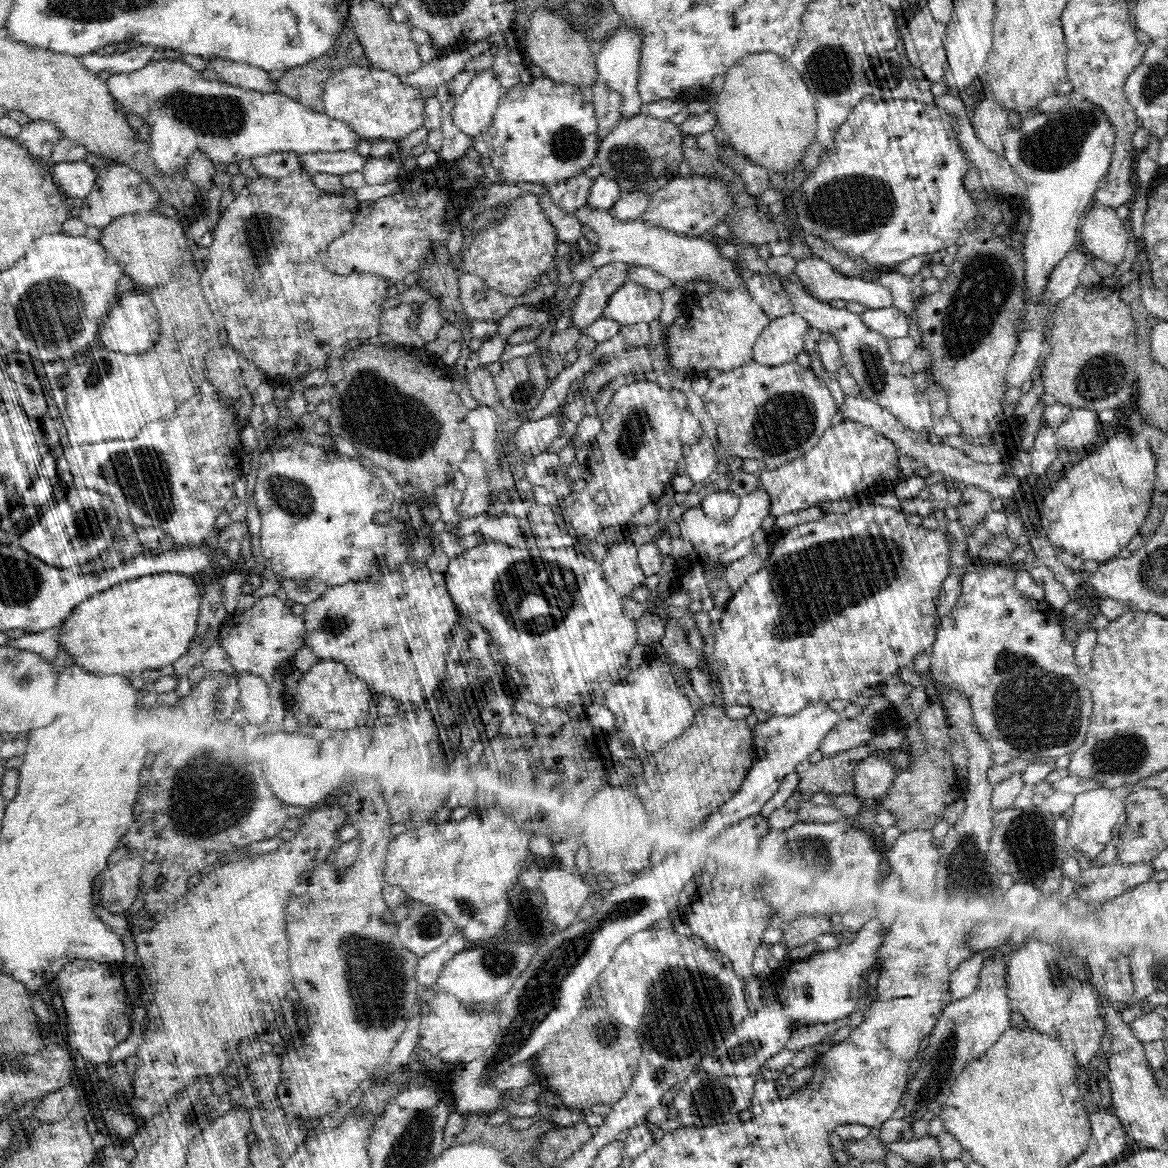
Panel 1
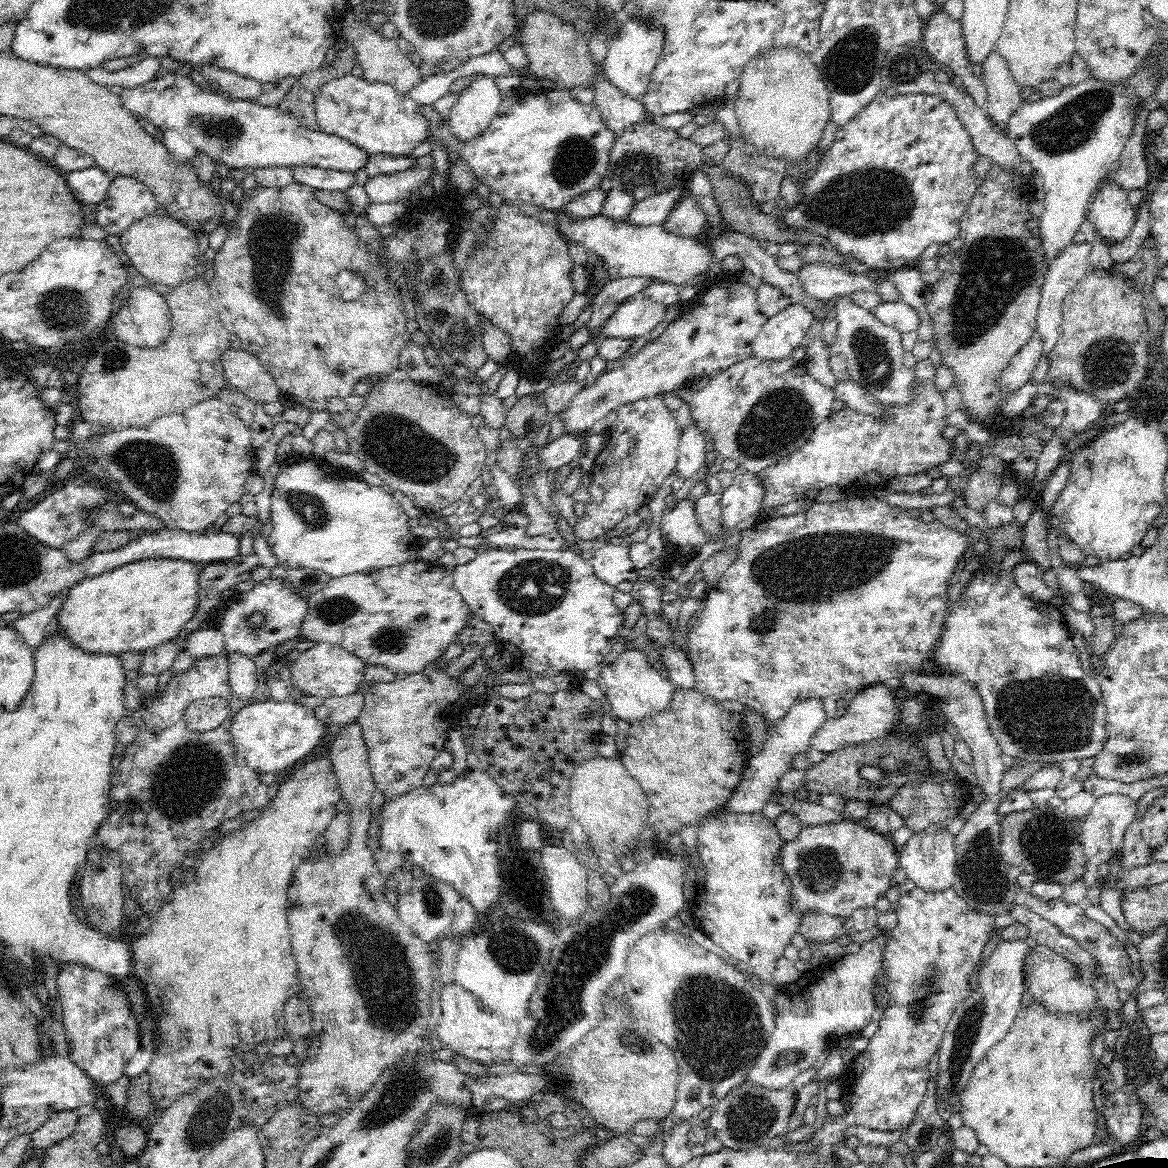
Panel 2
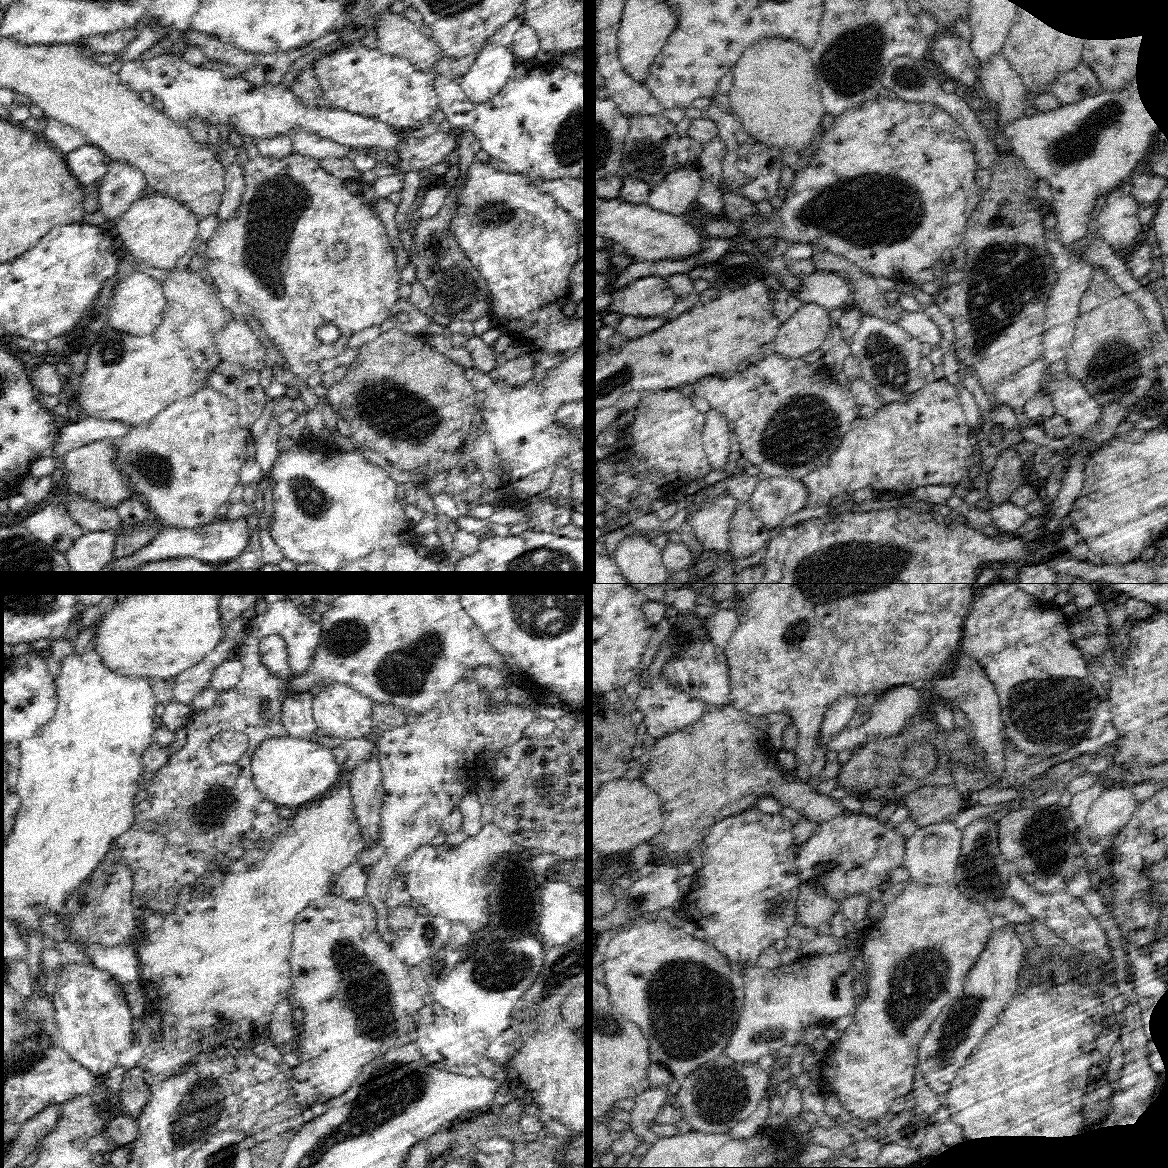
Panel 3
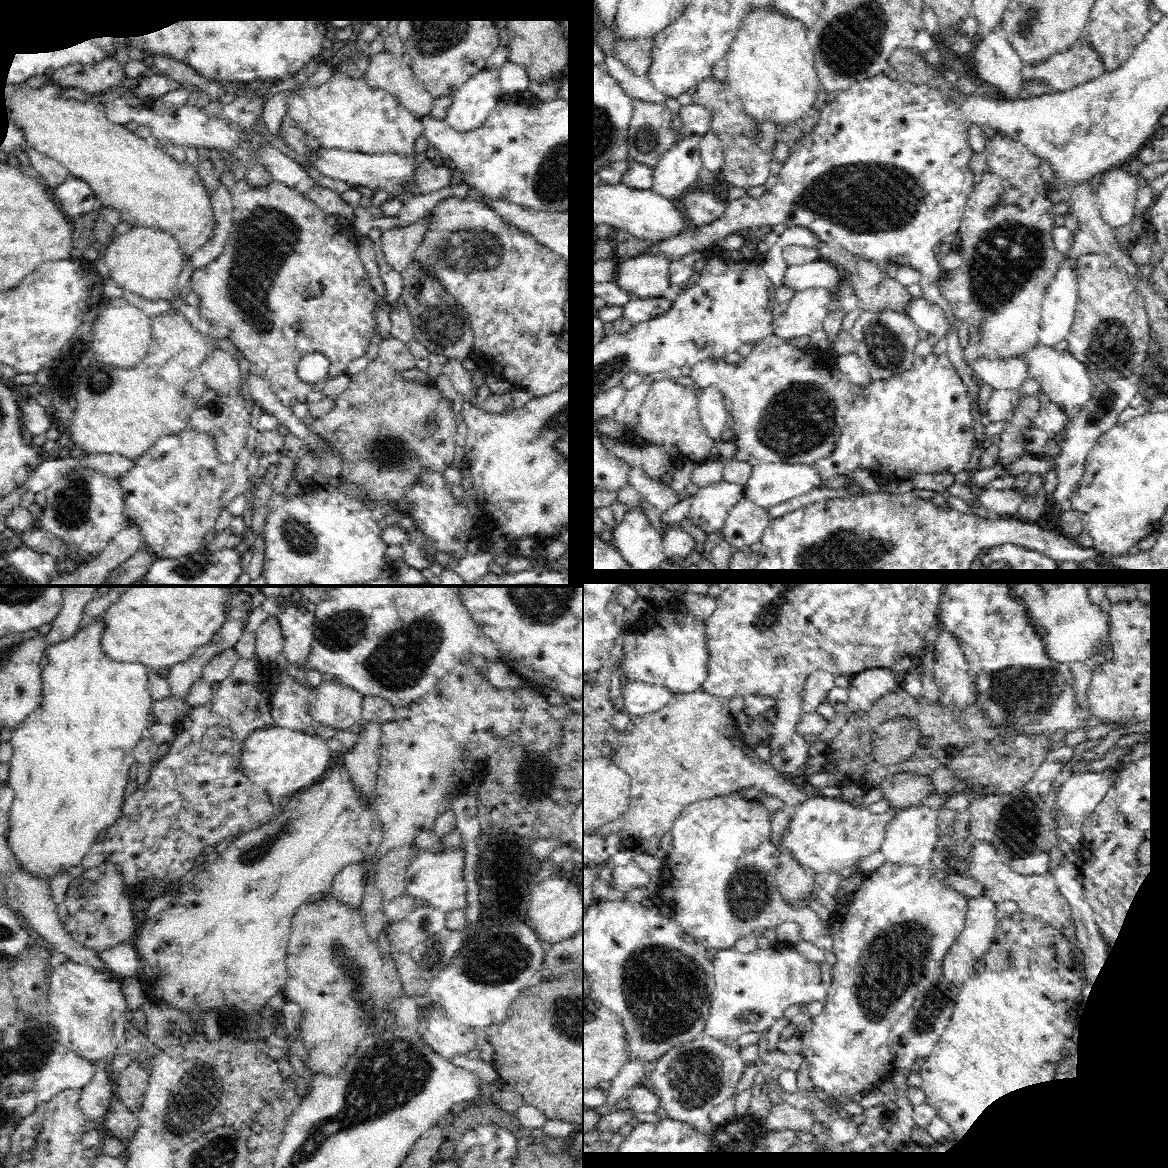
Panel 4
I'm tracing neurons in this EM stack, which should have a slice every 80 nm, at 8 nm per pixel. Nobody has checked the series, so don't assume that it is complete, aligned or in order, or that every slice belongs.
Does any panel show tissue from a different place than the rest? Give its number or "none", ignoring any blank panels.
none

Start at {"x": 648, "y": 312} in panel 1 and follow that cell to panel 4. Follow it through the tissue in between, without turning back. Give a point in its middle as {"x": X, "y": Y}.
{"x": 646, "y": 275}

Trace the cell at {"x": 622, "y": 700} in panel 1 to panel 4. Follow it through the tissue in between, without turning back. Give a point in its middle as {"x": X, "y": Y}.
{"x": 639, "y": 700}

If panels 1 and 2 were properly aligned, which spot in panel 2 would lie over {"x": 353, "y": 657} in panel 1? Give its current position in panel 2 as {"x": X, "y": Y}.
{"x": 353, "y": 635}

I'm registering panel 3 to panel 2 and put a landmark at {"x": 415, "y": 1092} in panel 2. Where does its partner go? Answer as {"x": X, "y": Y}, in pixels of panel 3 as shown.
{"x": 392, "y": 1101}

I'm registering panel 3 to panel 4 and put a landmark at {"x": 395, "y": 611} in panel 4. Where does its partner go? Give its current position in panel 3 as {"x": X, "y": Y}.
{"x": 401, "y": 618}

